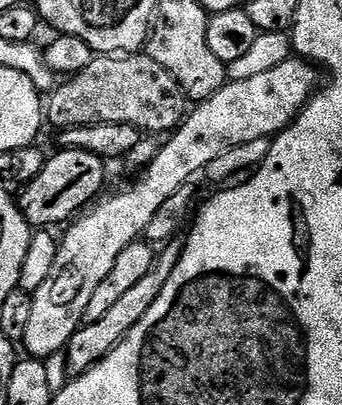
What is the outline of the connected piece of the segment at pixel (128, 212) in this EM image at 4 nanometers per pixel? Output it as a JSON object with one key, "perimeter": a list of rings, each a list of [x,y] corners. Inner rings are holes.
{"perimeter":[[[290,58],[279,62],[279,66],[271,66],[271,70],[263,70],[263,74],[255,74],[251,78],[242,80],[229,80],[211,98],[200,101],[197,108],[186,115],[180,128],[170,135],[169,141],[155,160],[140,173],[141,176],[130,188],[122,192],[113,192],[109,197],[98,199],[88,210],[82,211],[64,229],[65,237],[60,237],[57,253],[55,254],[55,266],[51,270],[51,278],[35,290],[31,302],[31,319],[27,326],[27,334],[23,341],[28,355],[33,358],[50,358],[56,354],[64,353],[69,339],[75,335],[85,319],[87,302],[95,294],[95,289],[107,274],[111,274],[111,266],[115,266],[115,258],[127,250],[127,246],[138,243],[144,237],[147,222],[159,211],[159,206],[179,190],[179,186],[190,183],[196,172],[204,173],[209,163],[214,162],[221,154],[227,153],[235,147],[255,139],[270,139],[279,135],[293,119],[304,110],[306,104],[313,99],[319,88],[318,69],[308,60]]]}

